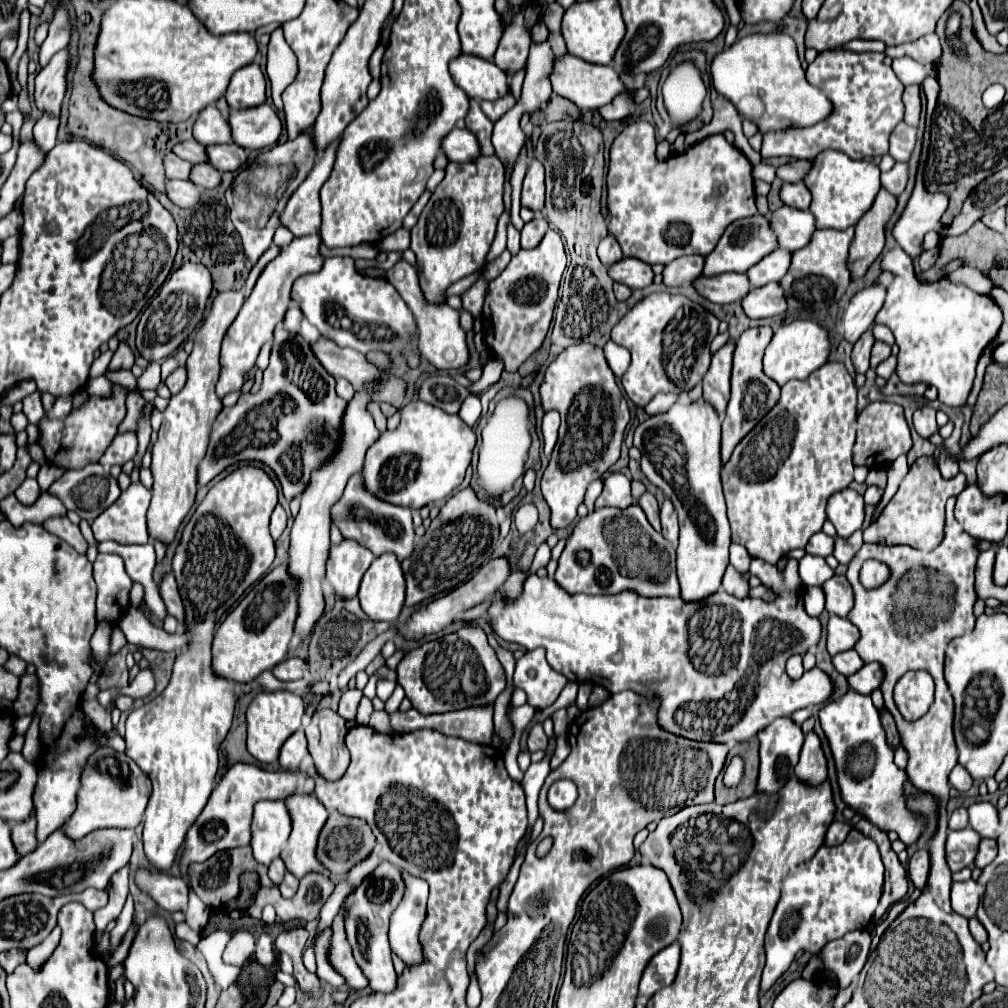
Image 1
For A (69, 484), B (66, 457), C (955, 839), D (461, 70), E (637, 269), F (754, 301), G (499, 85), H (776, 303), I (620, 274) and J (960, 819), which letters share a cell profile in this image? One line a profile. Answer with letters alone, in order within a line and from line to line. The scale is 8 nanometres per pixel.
A
B
C
D G
E I
F H
J

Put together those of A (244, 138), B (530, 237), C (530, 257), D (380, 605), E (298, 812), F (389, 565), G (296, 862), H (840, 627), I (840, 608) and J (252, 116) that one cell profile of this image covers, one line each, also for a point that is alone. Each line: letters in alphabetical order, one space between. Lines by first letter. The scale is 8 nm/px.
A J
B
C
D F
E G
H
I

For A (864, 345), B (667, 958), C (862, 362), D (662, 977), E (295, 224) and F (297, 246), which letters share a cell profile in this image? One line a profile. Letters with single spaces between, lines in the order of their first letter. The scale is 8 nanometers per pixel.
A C
B D
E
F

